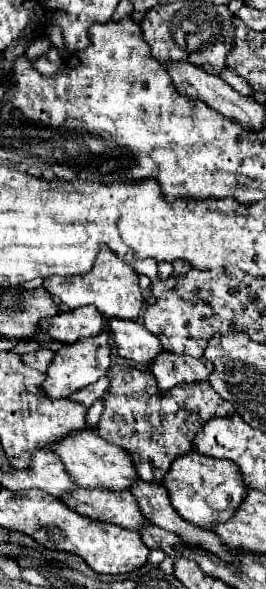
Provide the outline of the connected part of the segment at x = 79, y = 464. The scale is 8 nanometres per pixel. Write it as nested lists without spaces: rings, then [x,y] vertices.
[[[82,430],[68,434],[60,442],[52,444],[52,452],[56,452],[70,474],[70,478],[82,486],[82,488],[100,488],[100,490],[128,490],[138,476],[134,474],[134,462],[130,462],[130,456],[124,450],[118,450],[118,446],[108,444],[106,440],[98,438],[96,432]]]

